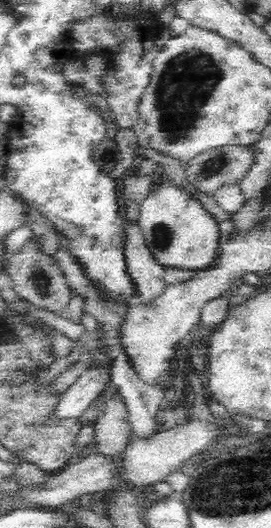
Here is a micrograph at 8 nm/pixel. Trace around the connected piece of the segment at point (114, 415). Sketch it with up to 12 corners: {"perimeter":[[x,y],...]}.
{"perimeter":[[111,399],[96,419],[99,453],[119,454],[130,430],[126,405]]}

